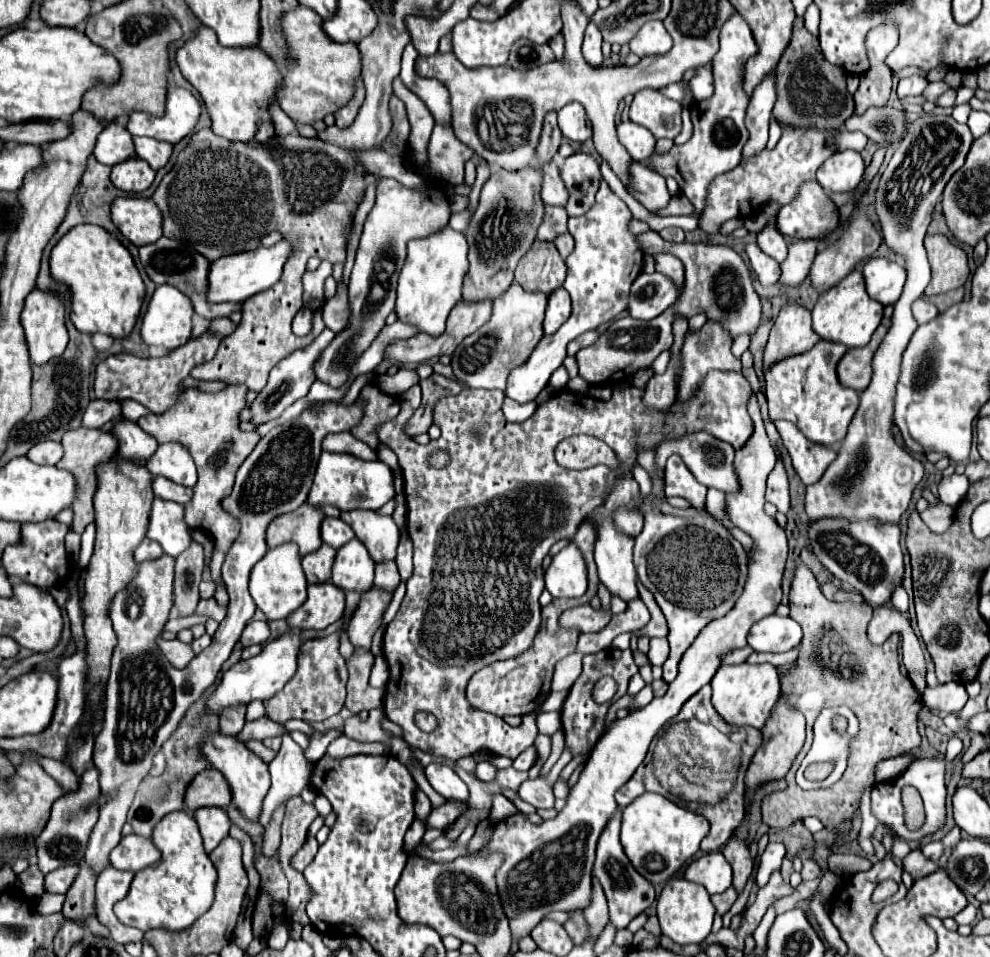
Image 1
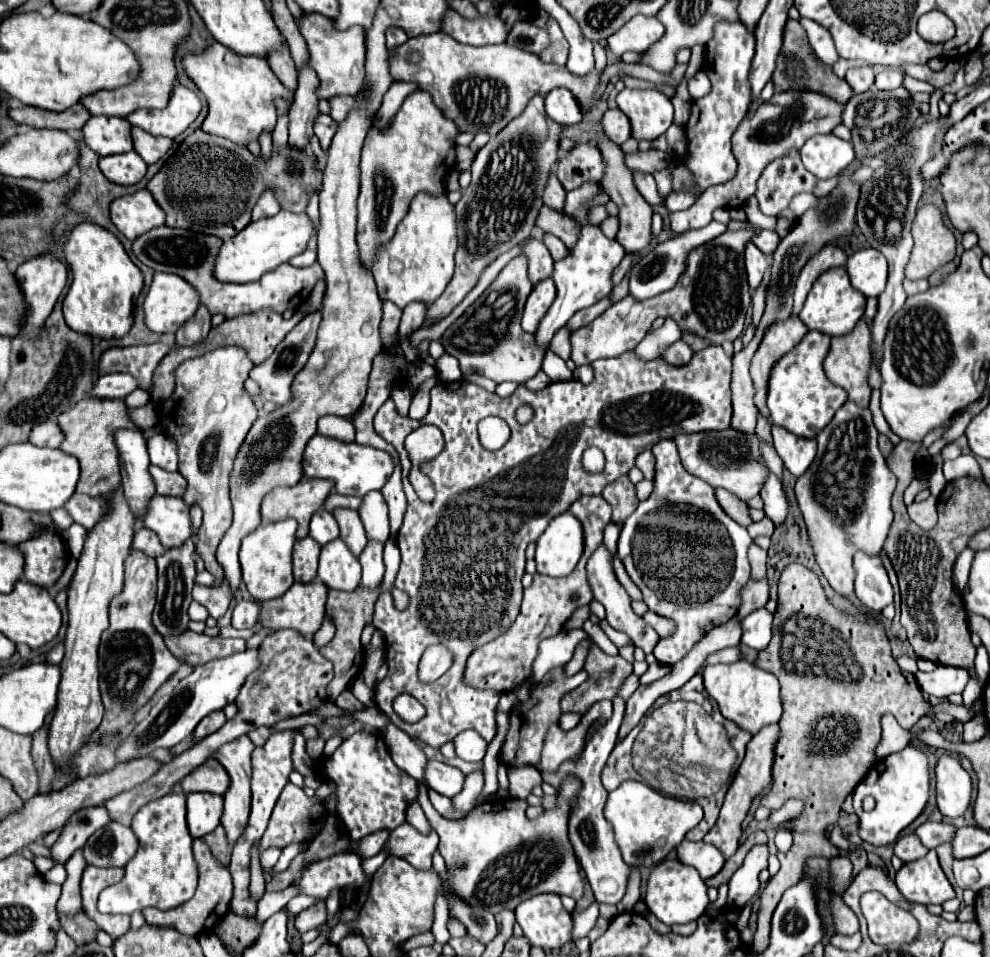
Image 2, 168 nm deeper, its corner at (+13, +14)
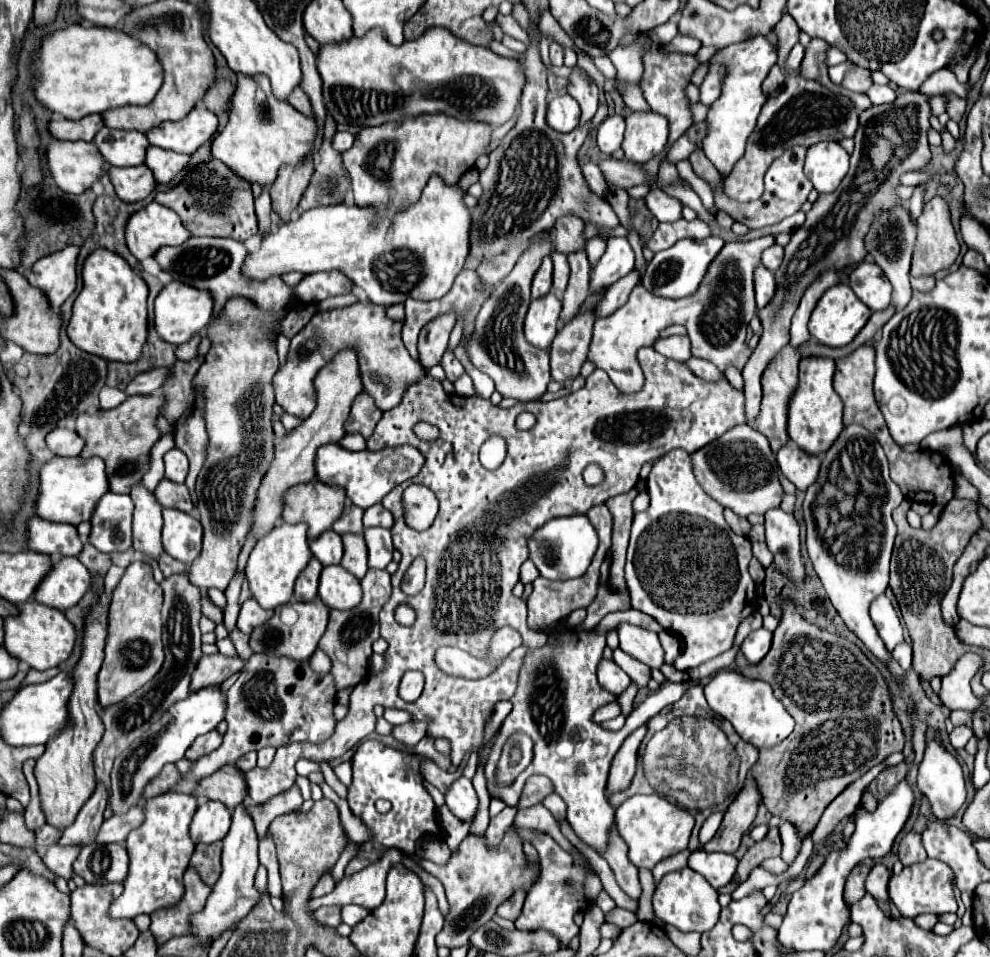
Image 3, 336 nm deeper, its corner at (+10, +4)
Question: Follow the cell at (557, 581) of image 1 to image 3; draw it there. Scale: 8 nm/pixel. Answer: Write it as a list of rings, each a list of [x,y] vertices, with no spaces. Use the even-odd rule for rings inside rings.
[[[585,515],[557,517],[545,523],[537,533],[533,533],[533,539],[529,539],[529,559],[535,563],[539,573],[551,581],[575,579],[587,571],[597,551],[597,543],[597,531]]]

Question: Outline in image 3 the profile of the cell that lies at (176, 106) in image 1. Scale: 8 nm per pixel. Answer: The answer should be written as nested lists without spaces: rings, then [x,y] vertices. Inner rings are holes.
[[[195,105],[193,111],[181,121],[165,121],[145,135],[151,145],[173,149],[177,153],[195,153],[217,131],[217,117],[203,105]]]

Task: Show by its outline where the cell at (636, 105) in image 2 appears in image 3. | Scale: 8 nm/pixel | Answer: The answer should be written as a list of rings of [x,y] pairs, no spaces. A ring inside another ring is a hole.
[[[633,111],[625,117],[625,121],[625,159],[645,163],[665,147],[669,137],[669,121],[663,115],[653,111]]]

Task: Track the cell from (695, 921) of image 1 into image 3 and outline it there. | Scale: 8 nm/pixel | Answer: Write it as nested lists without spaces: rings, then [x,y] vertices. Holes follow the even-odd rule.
[[[685,867],[681,871],[675,871],[675,873],[667,873],[657,889],[655,889],[655,895],[653,895],[653,909],[655,909],[655,915],[667,923],[667,925],[673,925],[677,927],[679,931],[709,931],[717,919],[719,919],[719,911],[721,911],[721,905],[717,903],[717,891],[707,883],[705,877],[701,877],[699,873],[695,873],[693,869]]]

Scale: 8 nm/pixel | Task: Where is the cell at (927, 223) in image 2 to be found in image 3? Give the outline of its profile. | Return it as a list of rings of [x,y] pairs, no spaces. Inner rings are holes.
[[[933,197],[925,207],[921,217],[917,219],[917,243],[911,263],[911,277],[935,275],[941,269],[949,269],[959,255],[959,241],[955,237],[955,229],[949,219],[949,207],[941,197]]]

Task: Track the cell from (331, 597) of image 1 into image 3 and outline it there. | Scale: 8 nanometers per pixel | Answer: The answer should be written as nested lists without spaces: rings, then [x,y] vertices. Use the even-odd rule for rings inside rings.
[[[321,599],[309,601],[309,603],[293,601],[283,607],[277,607],[275,615],[267,623],[257,627],[257,631],[251,633],[251,649],[253,653],[273,653],[273,655],[285,655],[297,661],[307,661],[317,649],[319,639],[325,633],[327,617],[329,617],[329,607]]]

